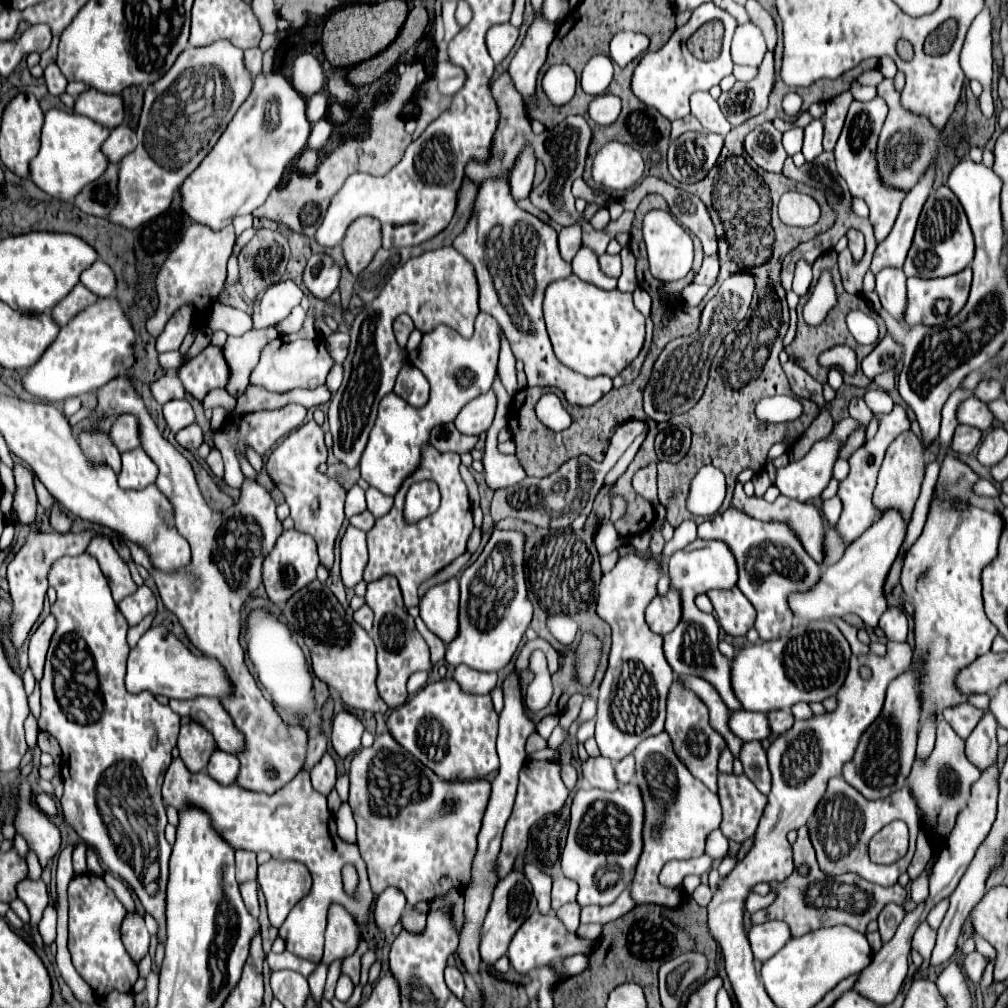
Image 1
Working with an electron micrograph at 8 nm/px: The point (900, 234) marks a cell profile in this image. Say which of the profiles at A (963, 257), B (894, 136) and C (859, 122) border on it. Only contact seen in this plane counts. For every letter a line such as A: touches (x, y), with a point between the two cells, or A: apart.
A: touches (915, 228)
B: touches (922, 176)
C: touches (895, 219)

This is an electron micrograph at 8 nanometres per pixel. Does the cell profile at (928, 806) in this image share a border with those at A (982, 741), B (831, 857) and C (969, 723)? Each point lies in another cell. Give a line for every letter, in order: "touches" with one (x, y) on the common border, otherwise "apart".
A: touches (968, 759)
B: touches (919, 817)
C: touches (952, 728)

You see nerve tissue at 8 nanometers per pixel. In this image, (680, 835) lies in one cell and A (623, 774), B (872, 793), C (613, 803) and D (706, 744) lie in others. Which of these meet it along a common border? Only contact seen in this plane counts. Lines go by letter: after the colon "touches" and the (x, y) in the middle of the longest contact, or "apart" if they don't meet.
A: touches (635, 767)
B: apart
C: touches (641, 833)
D: touches (686, 766)

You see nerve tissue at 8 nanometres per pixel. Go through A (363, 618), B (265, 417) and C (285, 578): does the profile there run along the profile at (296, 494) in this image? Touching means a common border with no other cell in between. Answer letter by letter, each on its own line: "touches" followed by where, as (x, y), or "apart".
A: apart
B: touches (283, 438)
C: touches (314, 541)

